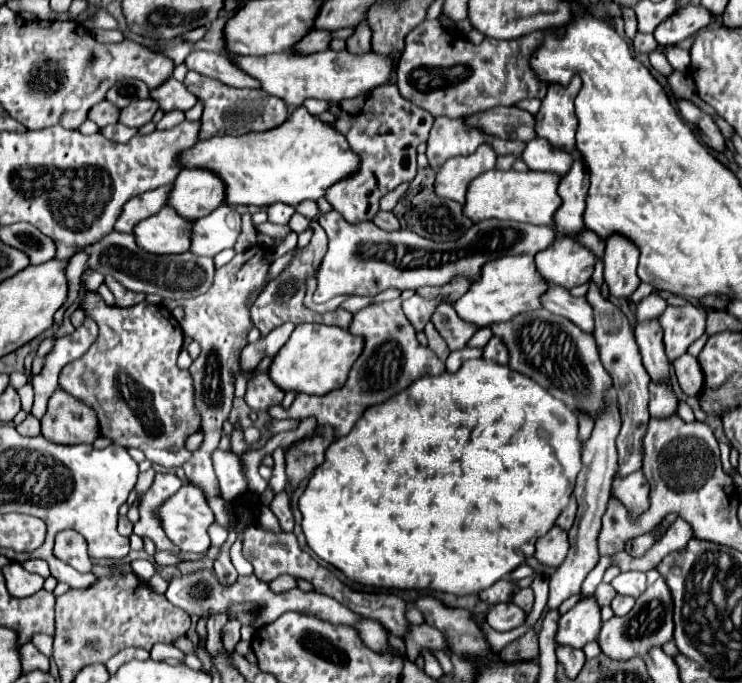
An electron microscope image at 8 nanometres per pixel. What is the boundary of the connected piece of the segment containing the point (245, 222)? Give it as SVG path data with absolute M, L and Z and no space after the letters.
M244 214L244 216L242 216L242 232L240 232L240 236L238 236L238 242L236 242L234 250L236 250L236 252L244 252L244 250L250 248L252 244L256 244L256 236L258 236L258 232L256 232L252 220L250 220L250 214Z

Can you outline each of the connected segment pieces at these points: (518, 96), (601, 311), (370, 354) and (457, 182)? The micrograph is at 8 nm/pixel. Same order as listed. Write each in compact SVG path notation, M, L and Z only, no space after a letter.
M424 20L406 36L406 48L398 60L398 88L400 94L428 110L432 116L450 116L450 118L466 118L476 112L484 112L496 106L516 106L524 98L544 98L548 84L542 84L534 72L530 72L530 52L542 44L544 32L532 32L528 36L516 40L494 40L484 38L482 44L468 42L462 34L450 32L442 28L438 20Z
M590 280L588 284L590 284L590 290L586 292L586 300L594 308L594 332L592 334L594 334L598 352L600 352L600 360L606 372L612 376L612 382L614 382L614 388L620 400L622 430L618 436L618 472L616 476L628 476L630 472L636 472L642 468L642 436L646 434L646 424L650 420L650 412L646 408L650 376L646 376L646 368L642 368L642 356L638 352L630 322L624 316L624 312L602 296L594 280Z
M400 300L392 302L380 302L380 304L370 304L362 308L360 312L354 314L348 332L352 336L362 336L364 340L364 350L354 362L348 380L344 386L332 390L330 394L316 398L308 394L296 394L296 400L290 410L285 410L281 405L273 406L269 410L269 415L277 420L288 418L314 418L316 420L316 432L322 434L322 428L326 424L334 430L334 440L340 436L346 436L346 432L352 430L356 420L374 404L386 402L394 394L406 390L414 380L428 376L428 374L442 374L444 372L444 362L434 356L432 350L422 346L416 340L414 326L410 320L406 320L406 314L402 312Z
M482 144L470 156L456 156L444 162L436 174L436 192L442 198L454 200L464 204L466 202L466 188L470 182L486 170L494 170L496 154L490 146Z

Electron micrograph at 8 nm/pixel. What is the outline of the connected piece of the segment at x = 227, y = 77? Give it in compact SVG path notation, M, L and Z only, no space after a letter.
M192 50L186 58L186 66L188 66L188 70L196 70L204 76L210 76L210 78L220 80L222 84L228 84L234 88L260 88L258 80L242 74L240 72L242 68L234 68L234 62L224 54Z

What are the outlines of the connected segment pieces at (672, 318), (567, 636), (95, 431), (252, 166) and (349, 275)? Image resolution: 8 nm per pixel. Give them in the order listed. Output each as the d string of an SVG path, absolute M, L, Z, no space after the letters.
M686 304L682 308L668 306L660 316L660 324L664 328L664 346L666 356L674 362L678 356L686 354L688 346L704 334L706 312L696 308L694 304Z
M580 596L578 604L562 614L558 622L558 644L568 644L574 648L584 648L588 642L596 640L602 626L600 604L594 596Z
M62 388L50 396L48 412L40 422L42 436L46 436L50 442L72 446L94 444L94 440L102 438L94 408L82 404L82 400L74 396L68 396L68 392L62 392Z
M304 106L296 108L284 124L266 132L248 132L242 136L212 136L210 140L198 140L192 148L178 154L182 168L202 168L214 172L226 184L226 204L238 206L270 206L284 202L298 206L304 200L318 200L338 180L350 176L358 168L358 156L350 150L346 138L330 124L316 120Z
M334 210L322 214L318 222L328 232L328 250L314 274L314 302L326 302L336 296L374 298L388 288L416 290L420 286L442 286L456 274L474 280L478 278L480 268L490 260L518 254L534 256L556 240L556 230L552 226L514 224L508 220L482 220L482 224L474 224L456 242L444 244L426 240L410 230L382 232L372 222L346 224Z

